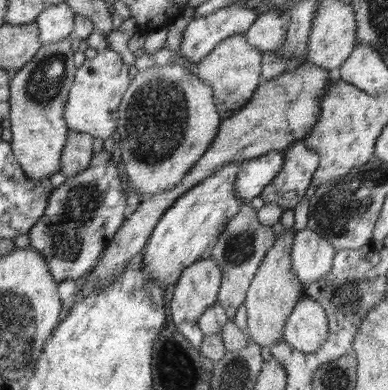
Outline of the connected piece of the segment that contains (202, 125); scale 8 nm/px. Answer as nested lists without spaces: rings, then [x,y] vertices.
[[[167,64],[138,72],[120,101],[116,125],[121,161],[124,162],[129,182],[136,188],[138,195],[150,197],[178,185],[194,163],[209,149],[221,119],[213,101],[211,86],[198,79],[195,72],[180,64]]]

